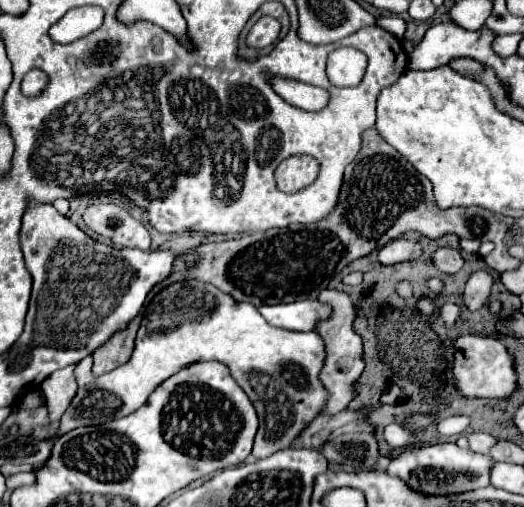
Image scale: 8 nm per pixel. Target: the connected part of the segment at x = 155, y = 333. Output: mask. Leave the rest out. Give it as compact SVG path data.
M180 280L168 284L148 302L148 306L144 306L144 310L148 312L142 314L136 346L126 364L96 378L88 372L88 368L84 368L84 364L70 364L52 372L40 384L46 396L50 420L60 420L54 438L60 438L80 426L106 424L128 416L146 402L156 384L176 374L176 370L200 360L218 360L226 364L232 378L242 388L248 388L248 398L260 418L254 442L254 456L258 458L260 452L268 456L270 452L288 448L300 430L312 422L324 406L326 392L318 380L318 372L324 362L324 342L316 332L274 328L260 316L254 304L238 302L212 284L200 280Z

